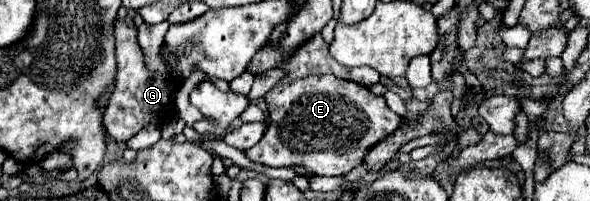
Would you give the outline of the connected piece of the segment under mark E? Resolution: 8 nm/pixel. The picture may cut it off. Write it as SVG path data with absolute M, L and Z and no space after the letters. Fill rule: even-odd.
M308 76L296 80L296 84L276 84L270 92L266 92L264 100L270 110L270 124L262 136L262 140L248 148L244 154L258 164L264 166L306 166L312 174L318 176L342 176L362 164L366 152L382 138L392 134L402 123L402 117L387 106L382 96L374 96L368 88L348 82L336 76Z

